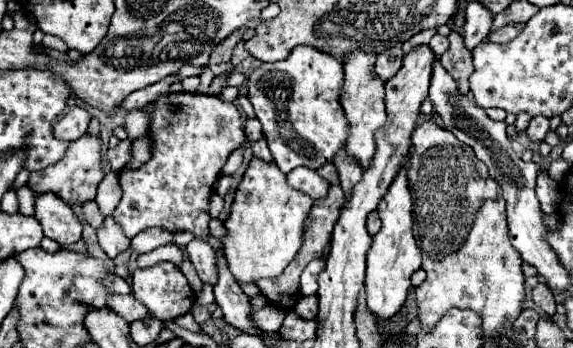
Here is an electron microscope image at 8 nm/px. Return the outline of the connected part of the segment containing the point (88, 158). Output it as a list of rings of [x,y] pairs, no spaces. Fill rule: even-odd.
[[[82,135],[80,139],[76,139],[68,147],[66,155],[58,163],[54,163],[52,167],[46,167],[42,171],[32,171],[28,183],[30,183],[32,191],[36,191],[36,193],[52,191],[58,197],[62,197],[66,203],[80,203],[82,205],[84,201],[94,199],[96,187],[98,187],[98,183],[104,177],[104,171],[100,171],[102,169],[100,159],[102,159],[100,139],[98,137],[92,137],[92,135]]]

